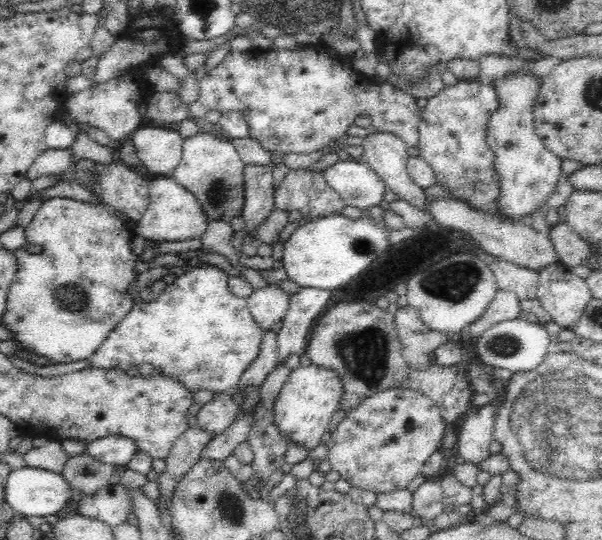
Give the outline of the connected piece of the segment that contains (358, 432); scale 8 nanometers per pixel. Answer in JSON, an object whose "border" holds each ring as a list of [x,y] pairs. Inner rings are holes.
{"border":[[[393,388],[379,391],[365,398],[332,431],[328,444],[327,459],[331,469],[341,474],[341,478],[350,482],[352,487],[373,493],[391,493],[405,489],[421,472],[429,455],[442,449],[442,439],[447,423],[443,421],[441,410],[427,395],[417,390]]]}

